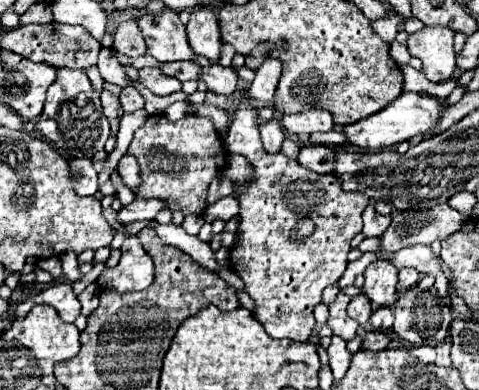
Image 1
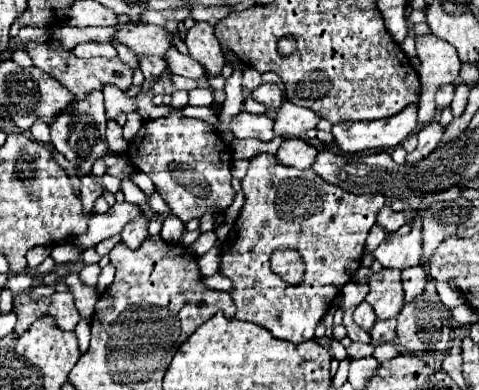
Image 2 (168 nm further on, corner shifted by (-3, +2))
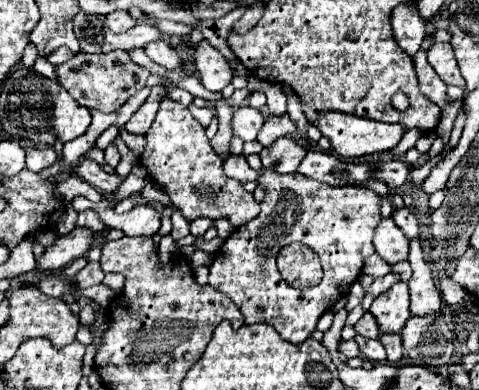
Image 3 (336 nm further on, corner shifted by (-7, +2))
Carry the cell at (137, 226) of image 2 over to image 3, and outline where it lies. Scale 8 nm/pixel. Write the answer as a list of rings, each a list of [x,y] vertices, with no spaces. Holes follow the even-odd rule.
[[[104,198],[98,204],[86,208],[96,210],[106,226],[120,228],[126,236],[154,236],[160,230],[160,214],[148,204],[140,204],[124,214],[114,214],[108,208],[108,200]]]

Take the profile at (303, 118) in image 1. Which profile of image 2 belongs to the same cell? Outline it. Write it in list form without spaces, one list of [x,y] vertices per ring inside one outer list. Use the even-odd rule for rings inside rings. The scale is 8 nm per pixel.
[[[284,102],[274,120],[274,132],[276,136],[282,136],[282,138],[288,138],[288,136],[300,138],[308,130],[316,128],[318,122],[320,122],[320,116],[316,116],[316,112],[312,112],[310,108],[302,108],[302,106]]]

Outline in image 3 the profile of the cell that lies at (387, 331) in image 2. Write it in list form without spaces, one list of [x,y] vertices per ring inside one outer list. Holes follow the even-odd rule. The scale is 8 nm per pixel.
[[[382,334],[380,342],[384,344],[384,348],[388,352],[388,362],[396,364],[402,358],[402,340],[400,340],[400,334]]]

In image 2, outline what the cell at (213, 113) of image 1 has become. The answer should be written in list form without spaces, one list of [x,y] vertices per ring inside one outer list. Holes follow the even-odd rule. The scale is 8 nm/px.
[[[240,112],[230,120],[230,132],[234,138],[258,138],[262,142],[274,140],[274,120],[268,116],[254,116],[248,112]]]

